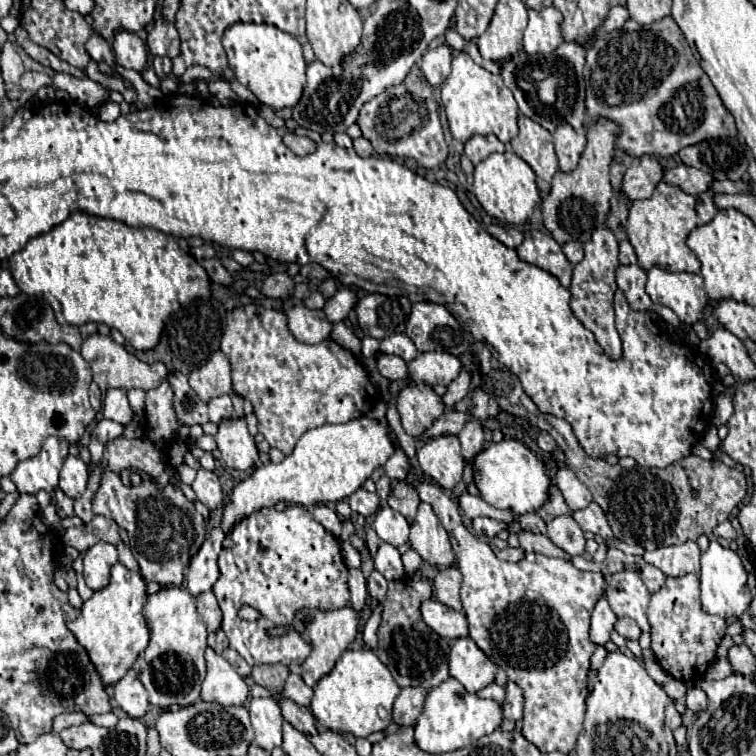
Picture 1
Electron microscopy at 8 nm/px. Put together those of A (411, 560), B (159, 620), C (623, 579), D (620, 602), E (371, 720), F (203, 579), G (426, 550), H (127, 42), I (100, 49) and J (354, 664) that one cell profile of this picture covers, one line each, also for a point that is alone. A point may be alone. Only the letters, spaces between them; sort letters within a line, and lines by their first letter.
A
B
C D
E J
F
G
H
I

